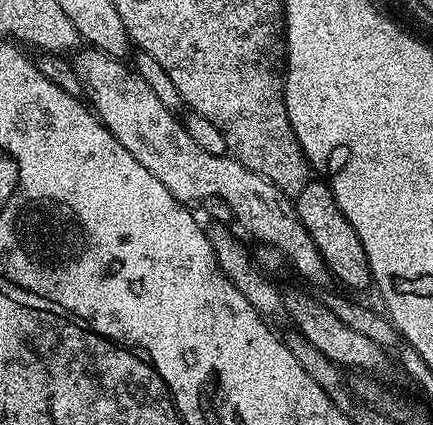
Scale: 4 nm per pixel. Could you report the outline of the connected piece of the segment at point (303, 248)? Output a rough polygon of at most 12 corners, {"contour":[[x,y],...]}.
{"contour":[[123,59],[74,67],[100,123],[176,200],[224,199],[312,284],[330,280],[293,197],[202,150]]}

